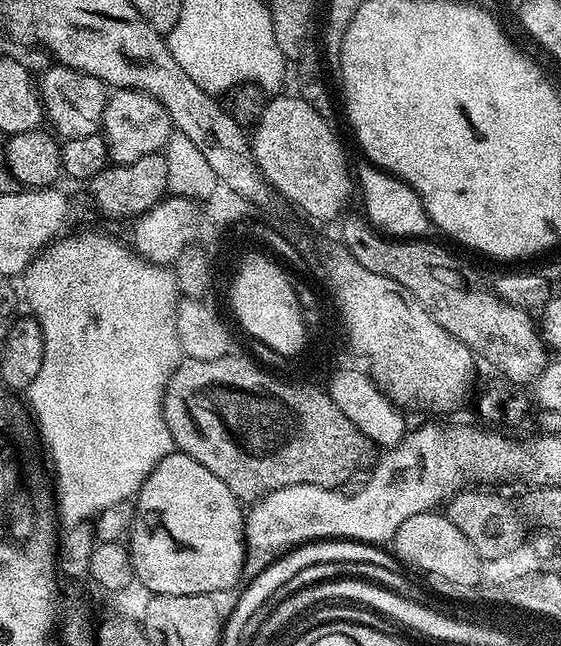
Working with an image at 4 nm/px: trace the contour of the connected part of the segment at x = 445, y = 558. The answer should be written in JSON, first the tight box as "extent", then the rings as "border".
{"extent":[394,510,482,584],"border":[[[433,510],[414,514],[398,526],[394,537],[394,552],[409,569],[421,568],[440,580],[449,580],[452,584],[464,584],[476,576],[476,571],[482,567],[480,555],[470,546],[470,538],[450,522],[450,518],[443,511]]]}

